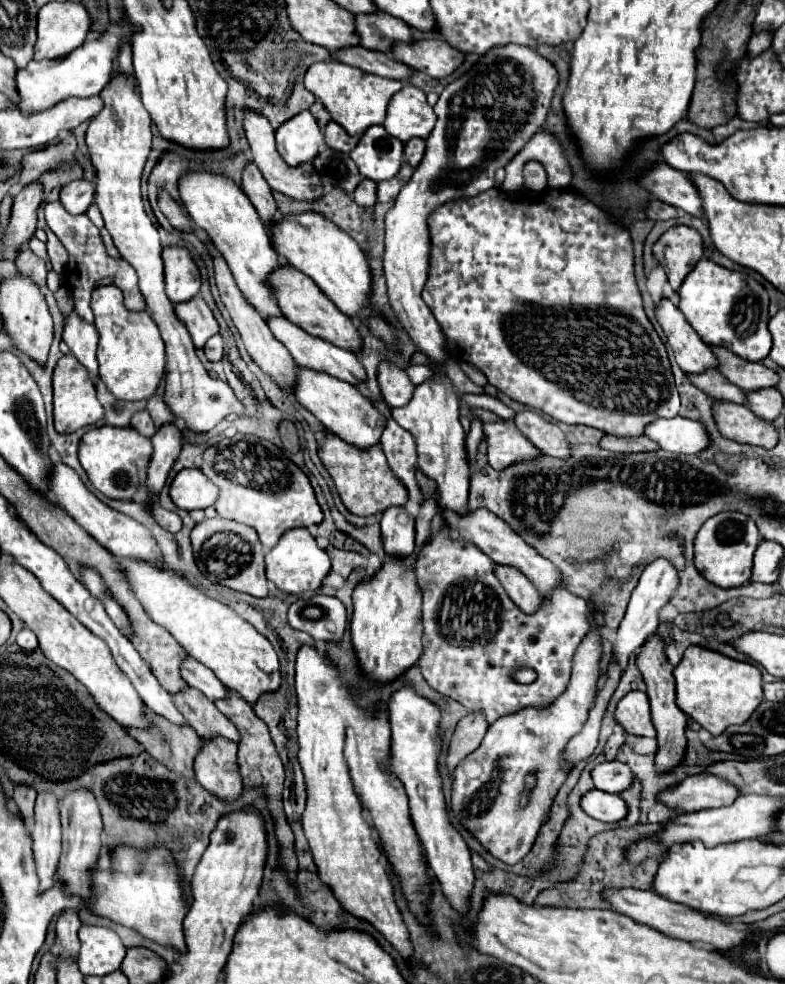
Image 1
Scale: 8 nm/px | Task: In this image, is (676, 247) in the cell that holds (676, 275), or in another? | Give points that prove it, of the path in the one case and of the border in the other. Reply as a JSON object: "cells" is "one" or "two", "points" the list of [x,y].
{"cells":"one","points":[[680,261]]}

